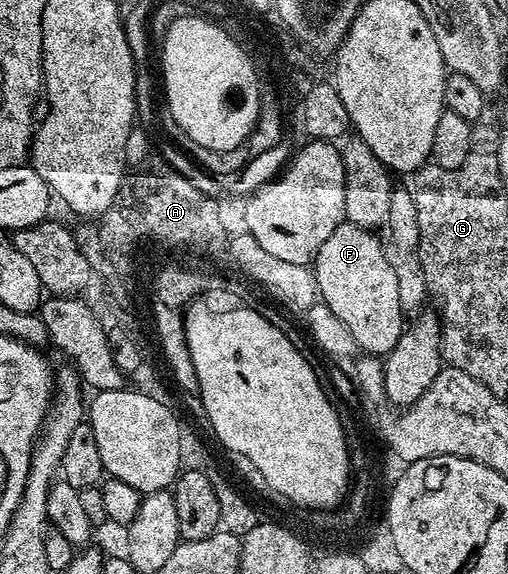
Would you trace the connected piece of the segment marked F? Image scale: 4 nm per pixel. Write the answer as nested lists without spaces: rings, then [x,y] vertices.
[[[339,224],[334,234],[322,242],[314,271],[319,299],[338,316],[338,322],[350,330],[357,349],[384,358],[406,331],[406,313],[399,306],[397,279],[386,260],[381,237],[376,236],[379,235],[375,231],[356,224]]]

